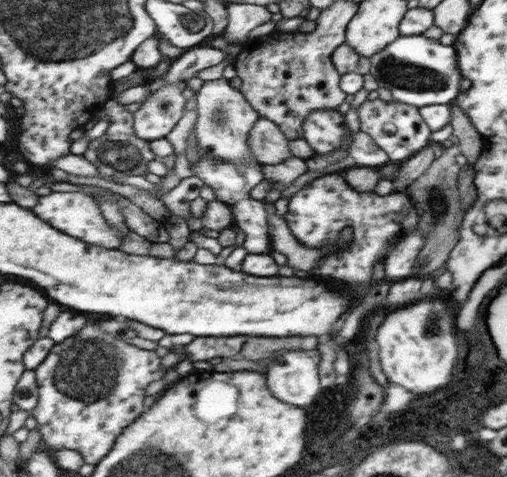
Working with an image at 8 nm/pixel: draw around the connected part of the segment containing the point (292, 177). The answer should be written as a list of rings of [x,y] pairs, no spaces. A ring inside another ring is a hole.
[[[291,157],[282,164],[262,165],[265,180],[278,184],[268,194],[267,199],[275,202],[281,198],[281,192],[291,186],[301,174],[307,173],[307,164],[305,159]]]

